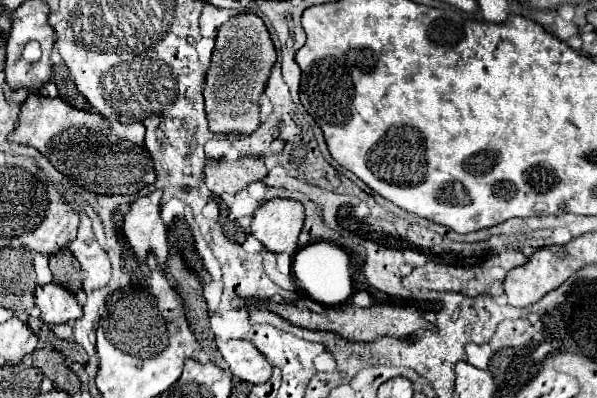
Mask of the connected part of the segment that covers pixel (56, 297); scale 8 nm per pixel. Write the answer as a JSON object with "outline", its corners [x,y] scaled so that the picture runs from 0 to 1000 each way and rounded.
{"outline":[[[77,714],[77,719],[64,719],[60,724],[60,769],[67,774],[67,799],[77,814],[104,814],[104,809],[117,809],[117,804],[131,804],[137,794],[137,769],[127,759],[127,744],[111,729],[107,719],[97,714]]]}

